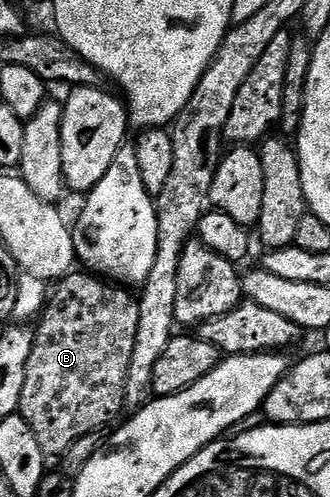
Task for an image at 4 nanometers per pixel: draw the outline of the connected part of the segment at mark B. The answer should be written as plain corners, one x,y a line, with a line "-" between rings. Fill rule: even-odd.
71,272
67,274
53,287
46,309
42,311
37,319
36,329
34,330
34,347
32,348
32,354
28,356
26,375
24,376
24,392
20,392
18,413
22,415
24,420
28,420
28,428
32,428
32,432
36,432
36,440
40,443
40,448
47,456
54,456
54,454
65,455
76,440
80,440
81,437
88,436
89,433
94,433
97,430
107,429
110,426
109,422
118,413
123,413
124,384
128,378
128,364
132,362
132,348
136,346
136,327
140,324
138,298
135,295
130,295
133,293
129,289
118,284
111,284
109,281
103,280
90,272
78,273

